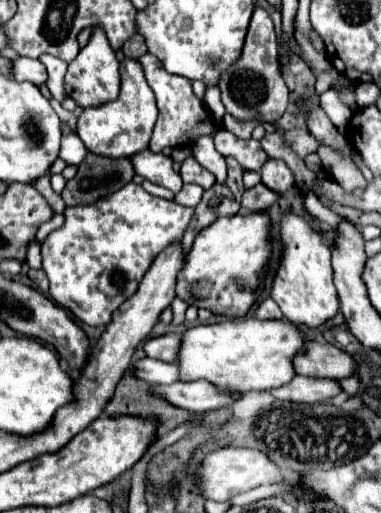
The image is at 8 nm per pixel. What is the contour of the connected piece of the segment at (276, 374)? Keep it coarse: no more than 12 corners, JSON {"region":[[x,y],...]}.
{"region":[[229,319],[183,331],[179,381],[219,393],[295,377],[293,323]]}

